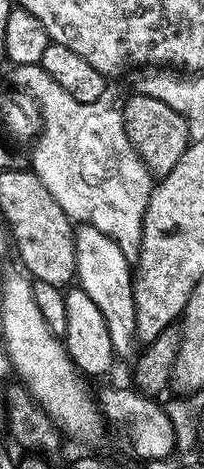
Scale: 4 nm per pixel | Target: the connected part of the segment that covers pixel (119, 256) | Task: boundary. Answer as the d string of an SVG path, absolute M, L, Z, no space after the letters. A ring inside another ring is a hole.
M92 229L82 231L85 231L79 235L82 249L77 253L78 286L101 310L118 358L123 361L134 360L139 351L139 340L137 306L134 299L135 273L132 262L125 257L121 247L109 237Z

